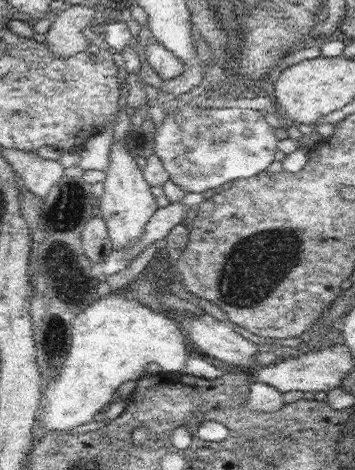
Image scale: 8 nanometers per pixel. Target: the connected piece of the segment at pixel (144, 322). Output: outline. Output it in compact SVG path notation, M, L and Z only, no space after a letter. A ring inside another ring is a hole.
M122 290L112 292L86 307L71 324L71 348L59 368L59 376L42 382L41 409L37 417L36 433L39 437L49 432L69 431L93 421L100 411L105 411L113 399L113 393L125 381L138 381L149 362L155 362L163 371L179 372L189 357L178 318L170 319L163 313L155 313L134 299L127 299Z

